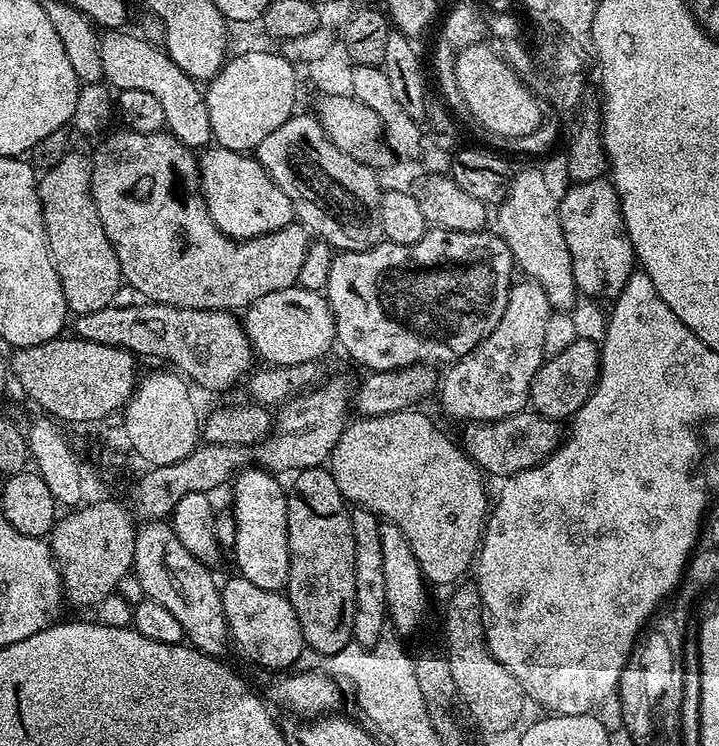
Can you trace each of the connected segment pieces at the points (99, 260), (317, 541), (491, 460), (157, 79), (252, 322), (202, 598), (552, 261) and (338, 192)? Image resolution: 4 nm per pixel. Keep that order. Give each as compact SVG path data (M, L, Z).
M70 150L54 166L50 166L39 177L40 201L44 215L44 229L48 239L48 252L52 256L52 264L56 267L58 278L62 282L62 294L68 303L69 313L77 317L92 314L113 303L112 300L122 288L122 277L118 266L118 254L114 254L114 246L110 246L110 238L106 238L106 230L102 226L102 218L98 218L98 210L92 197L92 161L87 155Z
M327 467L302 468L291 477L288 497L288 587L286 595L302 626L305 645L321 656L353 643L354 530L352 513Z
M531 410L508 415L504 419L467 423L460 444L487 475L507 478L540 464L562 442L561 425Z
M108 30L100 36L100 53L102 54L104 80L109 85L112 83L120 92L146 90L150 94L154 94L154 98L158 98L158 103L162 106L165 129L178 137L184 145L193 150L203 150L213 143L201 85L186 75L182 66L178 66L168 57L168 53L163 47L146 42L139 34L132 33L131 36L128 30Z
M293 286L286 290L274 290L274 294L266 294L266 298L258 298L249 308L243 309L242 323L244 333L252 344L252 351L260 356L268 366L277 368L298 366L299 363L319 361L328 352L328 347L336 344L336 327L334 326L334 314L328 305L327 295L306 290L299 286Z
M153 520L137 527L134 542L132 572L147 599L166 606L174 619L182 625L185 641L202 654L223 657L230 648L230 633L226 614L222 610L221 585L212 577L213 569L203 564L174 534L171 523Z
M539 167L524 168L521 172L519 169L513 175L507 196L495 209L494 228L506 242L519 271L521 268L525 277L535 280L542 290L546 290L553 310L568 310L578 297L578 289L572 273L570 250L566 250L566 234L562 234L560 225L560 201L552 188Z
M294 114L274 134L269 134L267 138L262 138L262 142L254 149L256 161L270 174L270 178L290 198L292 203L293 217L308 229L313 237L335 246L342 252L357 252L373 248L381 243L385 235L384 226L380 215L382 187L377 169L370 164L363 164L350 154L342 154L334 142L324 133L324 127L315 115L300 116Z

